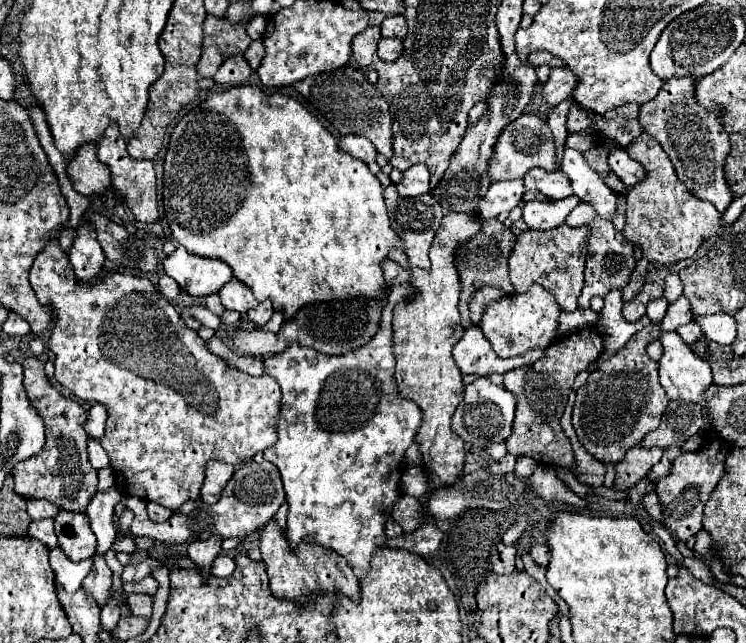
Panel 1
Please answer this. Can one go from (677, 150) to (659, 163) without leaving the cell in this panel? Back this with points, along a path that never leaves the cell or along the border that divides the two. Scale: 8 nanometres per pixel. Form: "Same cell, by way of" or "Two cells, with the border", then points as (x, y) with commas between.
Two cells, with the border (651, 136), (661, 144), (661, 147), (667, 153), (675, 168), (677, 177), (680, 177), (681, 181), (683, 181)

